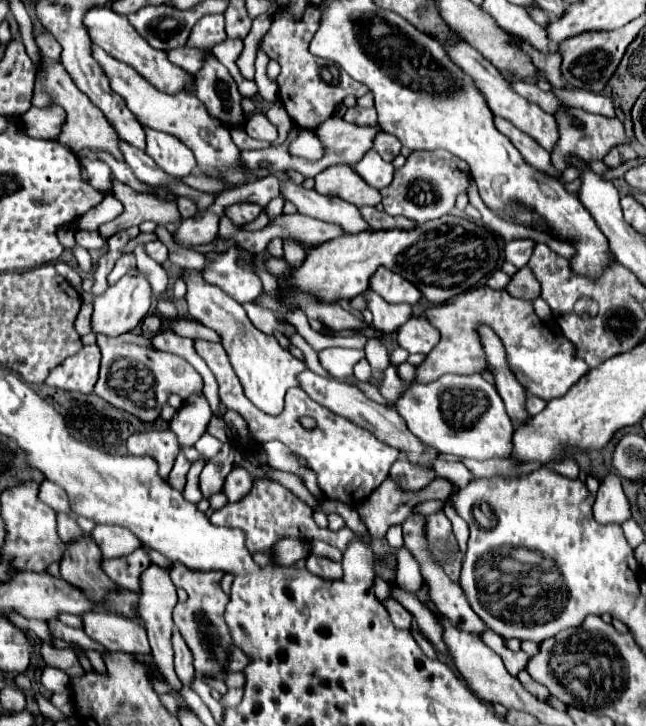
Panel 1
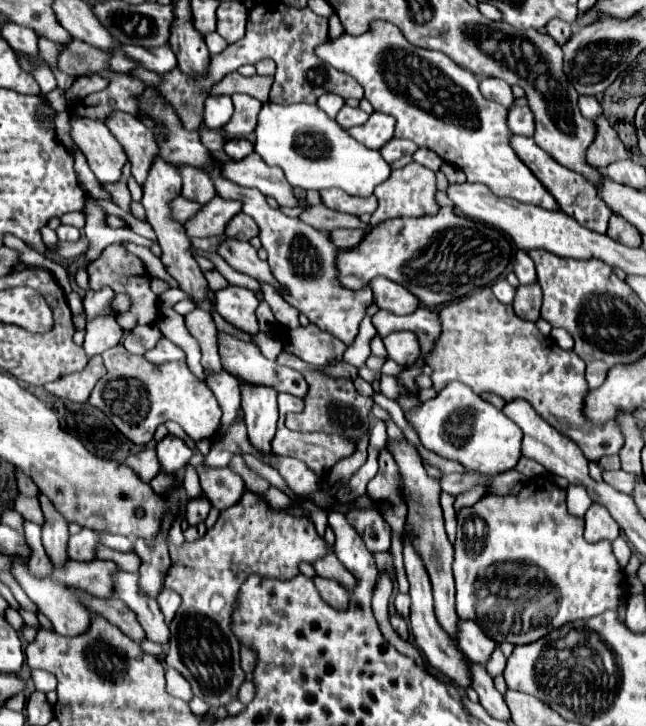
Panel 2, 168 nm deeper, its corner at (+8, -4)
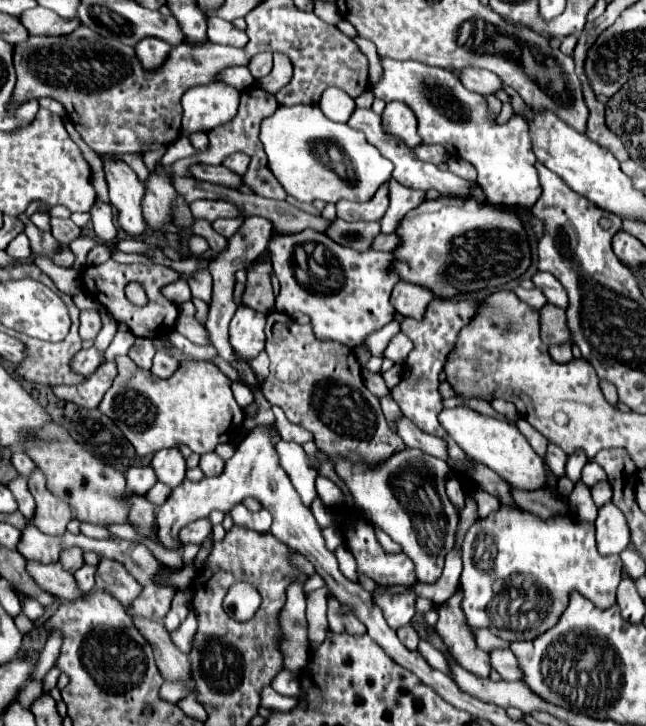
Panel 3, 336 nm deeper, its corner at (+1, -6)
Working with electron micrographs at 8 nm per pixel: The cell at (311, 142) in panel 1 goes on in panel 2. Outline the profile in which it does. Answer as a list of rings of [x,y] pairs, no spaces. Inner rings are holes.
[[[264,103],[258,115],[254,149],[268,165],[280,167],[292,187],[306,191],[338,187],[348,195],[364,197],[372,195],[374,189],[384,183],[392,171],[392,167],[382,159],[380,151],[364,147],[318,105],[308,103]]]

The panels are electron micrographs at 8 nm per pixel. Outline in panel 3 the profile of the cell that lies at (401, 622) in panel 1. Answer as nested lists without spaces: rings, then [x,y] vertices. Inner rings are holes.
[[[409,623],[407,627],[399,627],[397,629],[397,635],[399,635],[399,639],[401,639],[401,643],[407,647],[407,649],[417,649],[417,643],[419,643],[419,635],[417,635],[417,631],[413,629],[413,625]]]

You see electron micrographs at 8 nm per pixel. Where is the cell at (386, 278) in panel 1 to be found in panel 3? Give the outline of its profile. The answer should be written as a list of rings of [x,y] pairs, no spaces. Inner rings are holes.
[[[399,281],[391,293],[391,303],[395,311],[401,313],[403,317],[413,317],[413,319],[423,317],[431,299],[433,299],[433,293],[429,289],[413,283],[403,283],[403,281]]]

